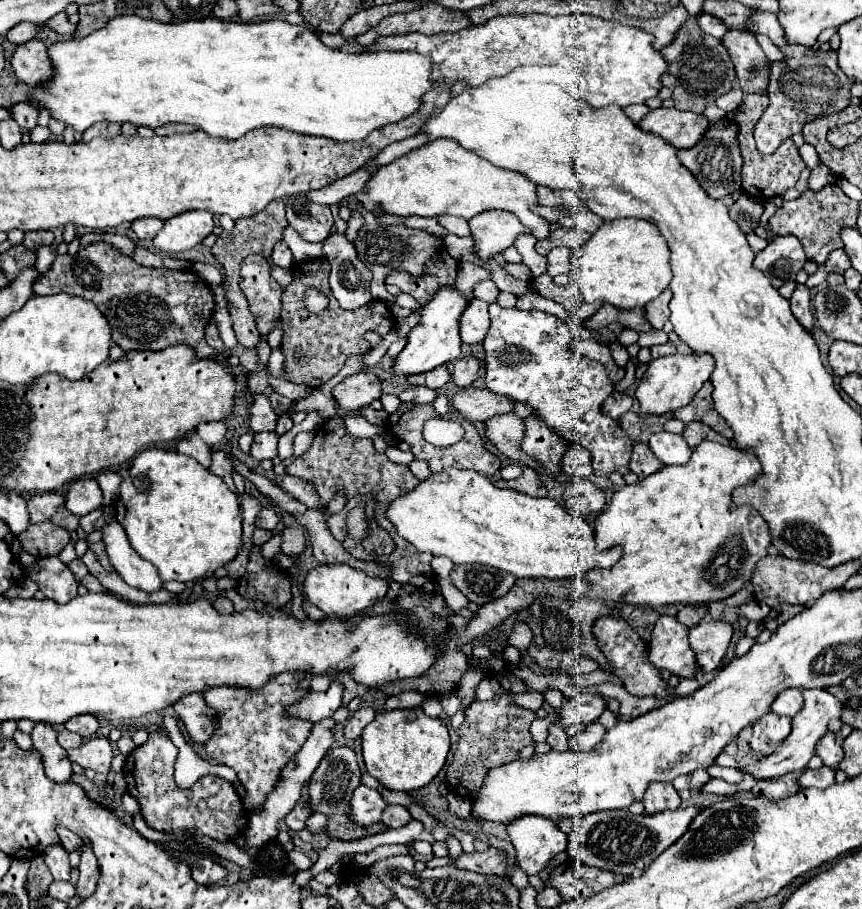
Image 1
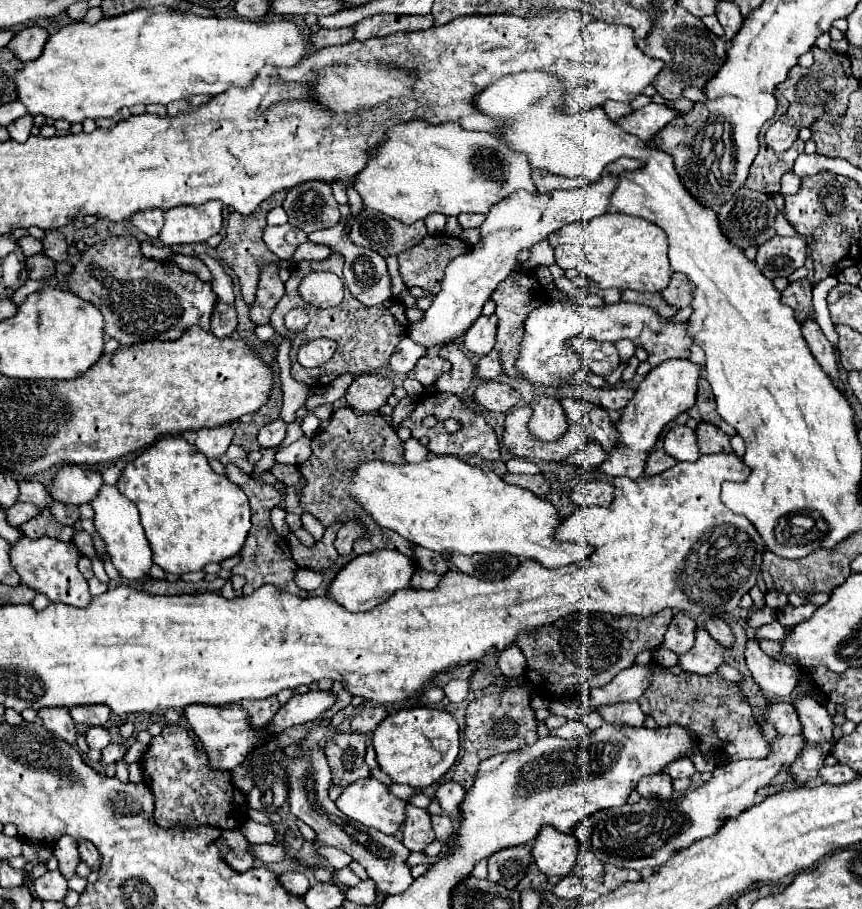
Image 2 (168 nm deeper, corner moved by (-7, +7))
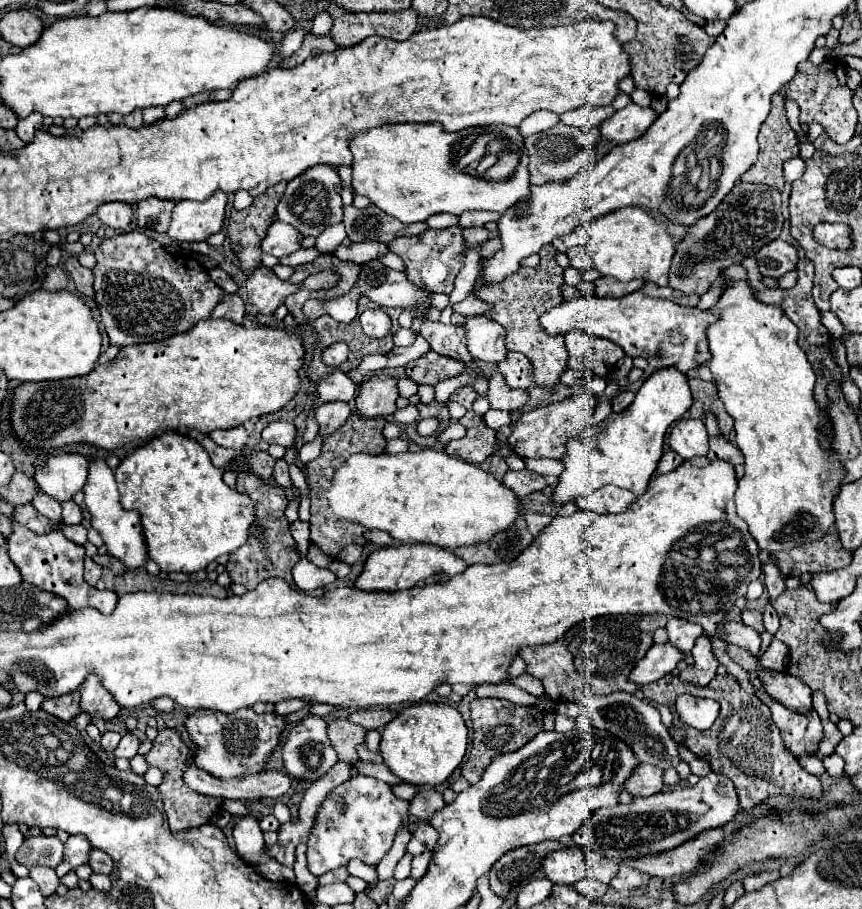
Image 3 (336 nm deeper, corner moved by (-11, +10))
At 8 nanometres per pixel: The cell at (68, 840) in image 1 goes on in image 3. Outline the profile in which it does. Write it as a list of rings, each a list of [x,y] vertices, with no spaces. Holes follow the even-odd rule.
[[[91,849],[91,853],[89,853],[89,865],[91,865],[91,869],[95,873],[107,873],[109,875],[113,871],[111,857],[105,851],[101,851],[101,849]]]

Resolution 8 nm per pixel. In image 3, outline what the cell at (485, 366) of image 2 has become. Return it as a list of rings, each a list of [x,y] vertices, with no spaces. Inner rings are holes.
[[[509,351],[507,357],[497,363],[497,371],[503,373],[503,377],[505,377],[509,387],[515,387],[515,389],[533,387],[533,381],[529,379],[531,363],[529,363],[529,359],[523,353]]]

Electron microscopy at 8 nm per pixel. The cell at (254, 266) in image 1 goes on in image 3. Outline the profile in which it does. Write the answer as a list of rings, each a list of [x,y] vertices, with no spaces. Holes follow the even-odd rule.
[[[257,267],[249,275],[247,291],[249,291],[249,301],[263,315],[273,313],[285,301],[287,295],[295,293],[293,283],[281,281],[269,267]]]

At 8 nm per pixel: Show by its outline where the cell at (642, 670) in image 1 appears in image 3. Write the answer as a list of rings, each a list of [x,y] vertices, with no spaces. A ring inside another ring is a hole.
[[[669,673],[663,679],[645,685],[641,691],[647,699],[667,705],[673,713],[673,725],[679,729],[685,727],[687,747],[699,759],[707,761],[713,771],[727,775],[735,783],[743,809],[751,809],[753,805],[761,803],[763,799],[767,799],[771,795],[789,795],[789,797],[799,797],[799,795],[821,797],[823,795],[819,777],[809,775],[805,769],[801,769],[797,757],[793,753],[789,753],[789,749],[783,745],[779,729],[771,721],[769,707],[765,703],[761,703],[755,695],[745,693],[733,675],[729,675],[729,673],[717,675],[711,681],[711,685],[701,687],[701,685],[683,685],[683,681],[679,681],[679,677]],[[683,693],[691,693],[697,697],[711,697],[711,699],[719,701],[719,705],[721,705],[719,723],[713,723],[713,727],[707,731],[697,731],[691,727],[687,729],[687,725],[679,719],[679,715],[675,711],[675,699]],[[725,723],[727,723],[727,733],[723,733]]]

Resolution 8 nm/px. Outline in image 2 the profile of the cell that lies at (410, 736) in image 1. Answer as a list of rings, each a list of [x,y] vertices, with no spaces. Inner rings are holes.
[[[415,706],[387,716],[373,732],[373,748],[377,752],[379,768],[391,776],[393,782],[413,788],[435,784],[457,760],[459,754],[459,724],[443,708]]]

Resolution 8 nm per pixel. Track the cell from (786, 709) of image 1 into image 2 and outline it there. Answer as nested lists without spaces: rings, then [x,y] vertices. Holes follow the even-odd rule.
[[[755,638],[745,642],[745,662],[753,680],[765,690],[779,696],[789,696],[799,682],[799,668],[771,660],[757,644]]]

